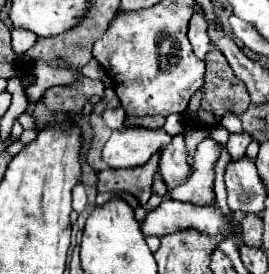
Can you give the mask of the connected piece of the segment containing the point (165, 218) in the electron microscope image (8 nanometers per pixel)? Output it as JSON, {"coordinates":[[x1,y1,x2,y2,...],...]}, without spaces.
{"coordinates":[[164,199,154,211,148,211,144,221,140,223,140,229,146,237,148,235,162,237,162,235,168,235,184,227,196,227,198,231,212,233,212,235,220,231,226,237,232,237,230,221,218,207,216,209,196,207,192,203,170,201,170,199]]}

